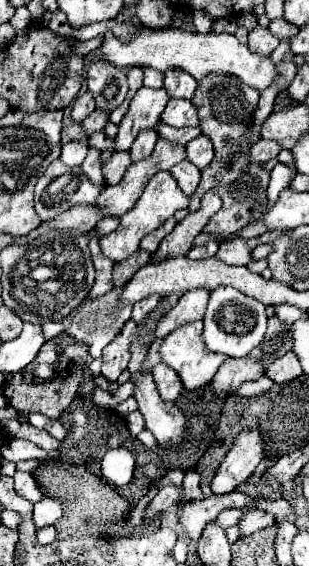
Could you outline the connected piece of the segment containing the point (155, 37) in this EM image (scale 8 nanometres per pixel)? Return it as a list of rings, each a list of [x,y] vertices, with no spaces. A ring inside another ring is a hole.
[[[142,27],[140,33],[130,43],[122,43],[108,31],[104,35],[100,53],[106,61],[110,61],[116,67],[146,67],[148,65],[156,71],[182,69],[182,71],[188,71],[196,81],[200,81],[208,73],[230,73],[258,91],[266,89],[276,79],[276,69],[270,57],[252,53],[248,45],[238,43],[238,39],[228,33],[218,33],[218,35],[204,33],[202,35],[202,33],[188,33],[188,31],[174,29],[174,27],[160,29],[160,31]]]

